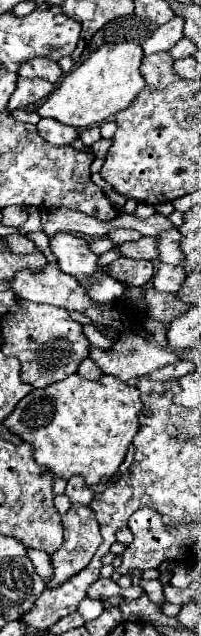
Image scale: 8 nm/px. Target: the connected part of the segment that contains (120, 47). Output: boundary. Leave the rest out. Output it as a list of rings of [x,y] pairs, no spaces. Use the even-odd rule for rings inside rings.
[[[107,43],[99,47],[89,55],[85,63],[65,75],[59,89],[49,95],[49,99],[37,109],[37,113],[71,127],[93,127],[97,123],[103,123],[117,111],[125,109],[141,91],[141,87],[145,87],[145,81],[139,73],[141,59],[143,49],[135,43]]]

